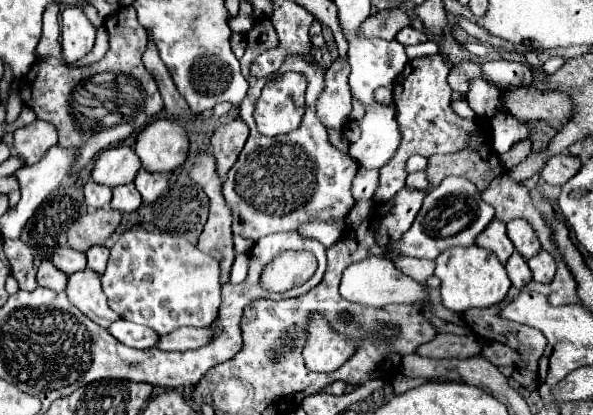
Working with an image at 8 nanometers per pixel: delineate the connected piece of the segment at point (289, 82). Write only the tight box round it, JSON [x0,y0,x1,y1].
[254,71,308,135]

